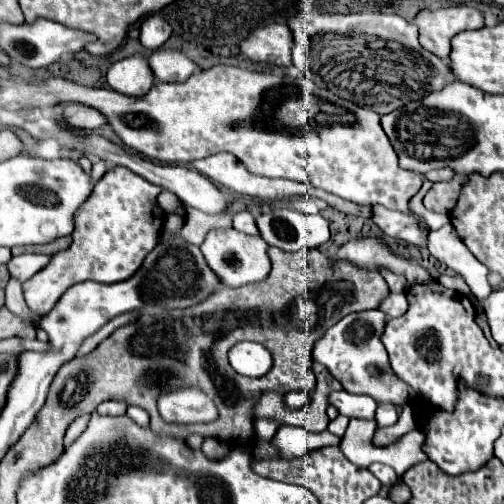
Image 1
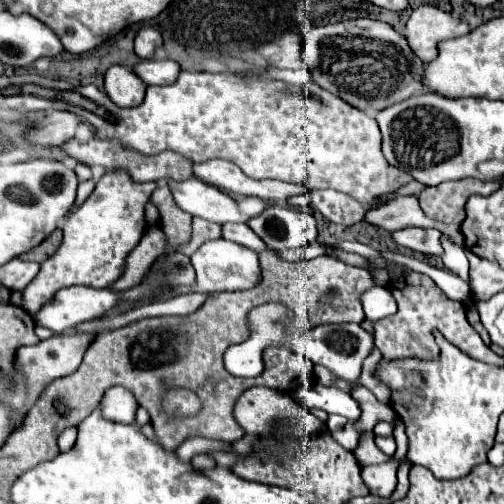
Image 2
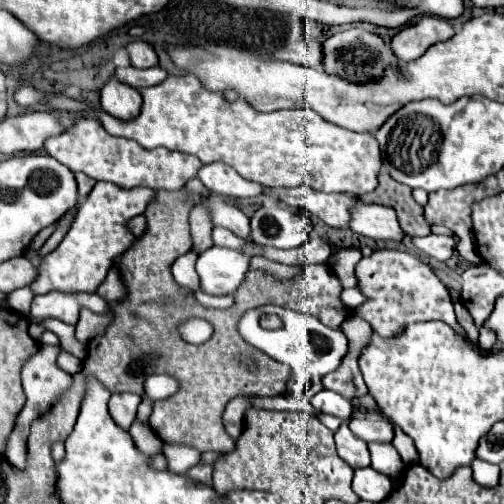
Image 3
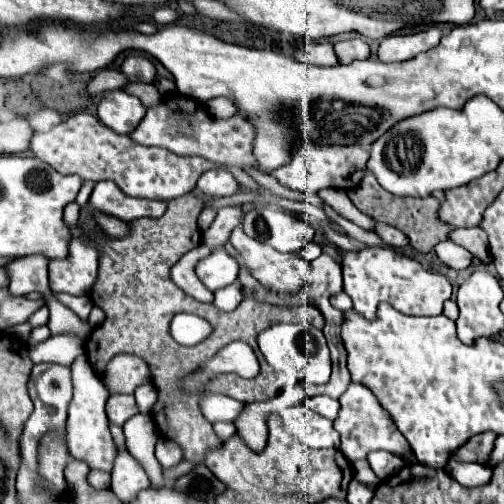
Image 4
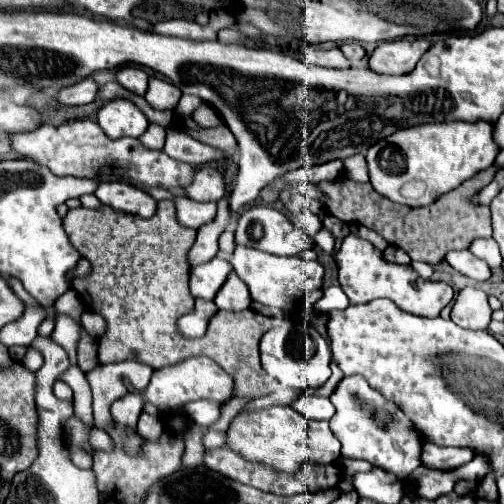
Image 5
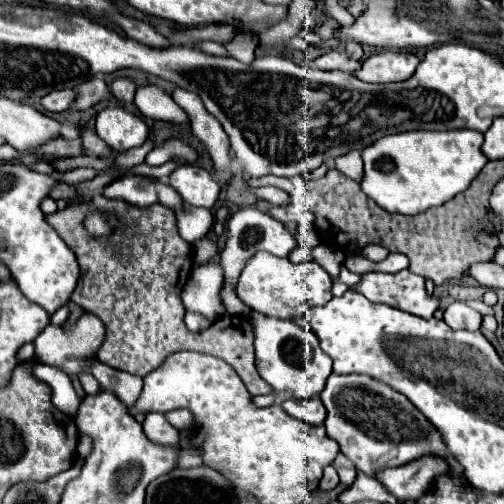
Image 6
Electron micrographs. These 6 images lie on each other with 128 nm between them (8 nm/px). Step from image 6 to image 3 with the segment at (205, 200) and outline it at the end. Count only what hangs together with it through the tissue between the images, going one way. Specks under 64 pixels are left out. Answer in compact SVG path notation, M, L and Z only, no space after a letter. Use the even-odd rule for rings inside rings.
M218 162L202 166L198 172L198 178L210 192L230 196L230 198L248 198L264 192L264 186L244 180L234 168Z

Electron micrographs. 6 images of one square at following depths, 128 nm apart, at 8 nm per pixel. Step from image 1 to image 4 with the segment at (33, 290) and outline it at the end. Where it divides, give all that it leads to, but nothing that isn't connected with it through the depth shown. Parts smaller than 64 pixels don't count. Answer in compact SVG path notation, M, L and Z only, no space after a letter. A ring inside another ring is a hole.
M102 180L94 186L90 202L84 210L88 214L92 214L92 210L102 210L110 216L130 222L136 218L160 218L166 210L166 202L124 196L124 192L116 184L112 184L110 180ZM78 236L70 242L70 256L66 260L52 260L48 264L52 292L66 292L72 296L86 296L96 280L98 250L88 246Z

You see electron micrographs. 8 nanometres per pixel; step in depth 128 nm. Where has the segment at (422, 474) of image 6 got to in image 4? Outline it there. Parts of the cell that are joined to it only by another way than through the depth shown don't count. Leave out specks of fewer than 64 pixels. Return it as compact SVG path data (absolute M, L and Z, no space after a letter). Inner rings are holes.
M482 432L482 434L472 436L472 440L468 440L468 444L464 444L464 448L460 448L460 452L456 452L456 456L452 456L452 460L484 464L492 450L494 438L496 438L494 432Z

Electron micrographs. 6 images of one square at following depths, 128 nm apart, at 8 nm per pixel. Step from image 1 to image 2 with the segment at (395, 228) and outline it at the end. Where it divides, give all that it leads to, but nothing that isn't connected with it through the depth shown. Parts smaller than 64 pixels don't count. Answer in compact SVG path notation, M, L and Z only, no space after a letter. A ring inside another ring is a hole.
M406 228L392 232L392 238L396 244L410 248L414 252L430 254L430 256L442 256L442 232L440 230L422 230L422 228Z

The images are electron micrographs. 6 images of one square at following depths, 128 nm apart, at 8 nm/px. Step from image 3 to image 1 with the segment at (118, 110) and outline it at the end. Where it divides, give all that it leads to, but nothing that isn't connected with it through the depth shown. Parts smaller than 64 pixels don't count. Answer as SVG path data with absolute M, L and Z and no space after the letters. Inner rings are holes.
M140 54L114 62L106 72L106 82L112 90L124 96L144 96L154 84L154 74L148 60Z

